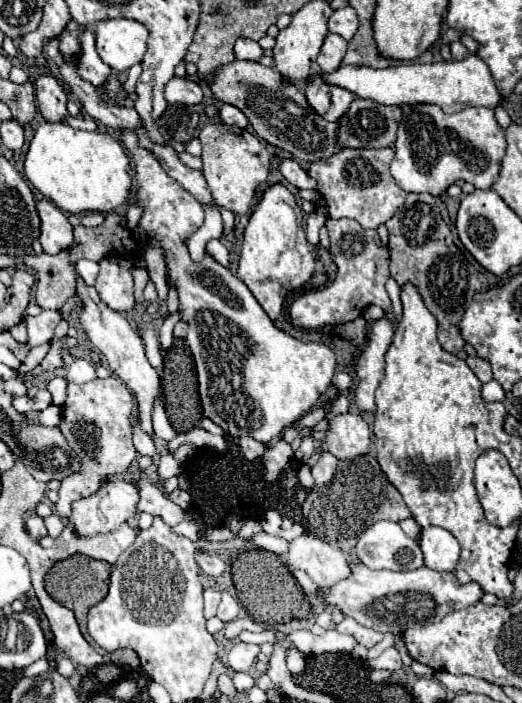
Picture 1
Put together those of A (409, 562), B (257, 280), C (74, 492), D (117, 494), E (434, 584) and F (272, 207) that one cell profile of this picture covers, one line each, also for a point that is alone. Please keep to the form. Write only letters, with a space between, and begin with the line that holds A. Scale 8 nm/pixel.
A
B F
C
D
E

